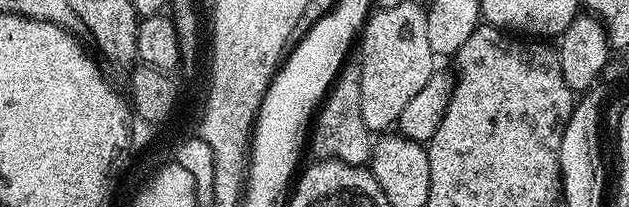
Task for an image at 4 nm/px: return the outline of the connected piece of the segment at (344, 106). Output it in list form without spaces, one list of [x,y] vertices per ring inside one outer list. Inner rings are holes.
[[[357,63],[343,65],[315,115],[310,143],[317,159],[335,159],[350,165],[365,165],[372,151],[372,134],[364,122],[361,109],[360,72]]]

